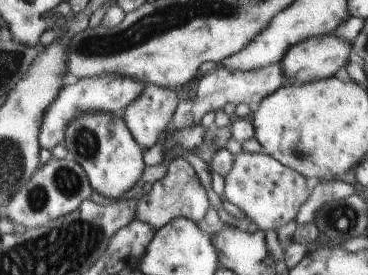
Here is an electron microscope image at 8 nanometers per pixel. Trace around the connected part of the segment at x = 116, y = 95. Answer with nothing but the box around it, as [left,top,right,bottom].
[39,73,147,151]

